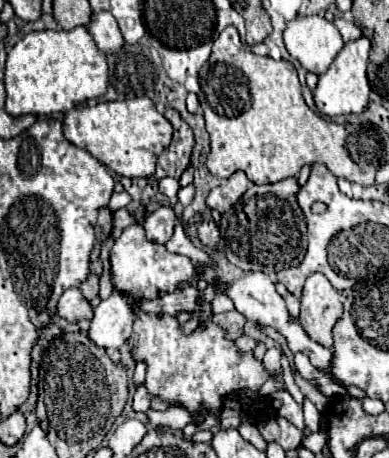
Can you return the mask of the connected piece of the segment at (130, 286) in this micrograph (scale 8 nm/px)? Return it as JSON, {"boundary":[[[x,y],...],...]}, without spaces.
{"boundary":[[[130,225],[124,229],[110,251],[110,265],[114,289],[126,291],[126,295],[134,299],[134,311],[138,311],[138,299],[156,299],[160,291],[174,293],[174,289],[178,289],[182,283],[192,283],[194,279],[192,261],[184,255],[170,253],[164,245],[148,241],[142,225]]]}

